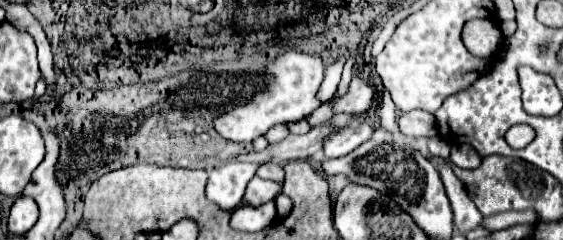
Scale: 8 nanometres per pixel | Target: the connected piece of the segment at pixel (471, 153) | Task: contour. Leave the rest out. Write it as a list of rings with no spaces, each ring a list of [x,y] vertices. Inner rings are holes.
[[[454,144],[450,160],[460,168],[474,168],[474,166],[478,166],[482,162],[478,152],[470,144]]]

